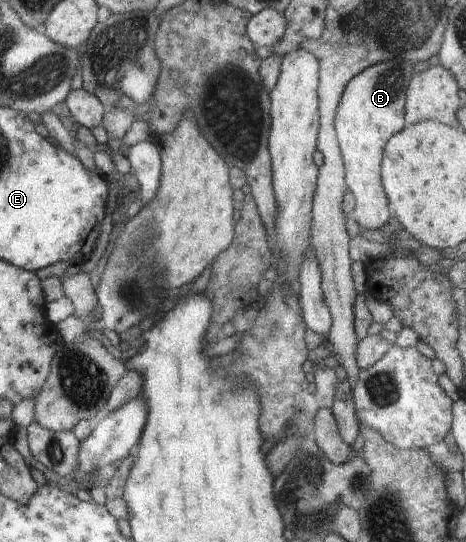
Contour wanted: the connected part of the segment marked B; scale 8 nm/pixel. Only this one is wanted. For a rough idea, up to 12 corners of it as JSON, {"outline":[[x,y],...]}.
{"outline":[[413,66],[349,81],[335,132],[363,230],[390,220],[383,148],[406,124]]}

